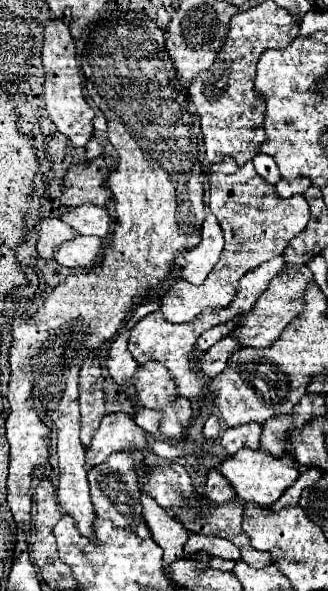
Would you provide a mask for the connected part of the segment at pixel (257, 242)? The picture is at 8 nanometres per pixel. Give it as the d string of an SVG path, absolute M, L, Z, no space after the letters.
M224 159L222 163L210 167L208 207L222 227L226 239L224 251L220 255L220 261L200 287L190 287L188 281L176 281L166 291L160 301L160 311L164 319L172 323L186 323L200 317L204 311L218 311L228 307L236 297L236 287L242 275L258 267L260 263L282 255L288 243L304 231L310 219L310 209L304 195L280 199L274 185L268 185L264 183L264 179L260 179L252 161L238 167L234 159Z

